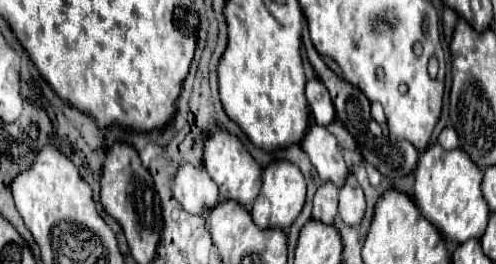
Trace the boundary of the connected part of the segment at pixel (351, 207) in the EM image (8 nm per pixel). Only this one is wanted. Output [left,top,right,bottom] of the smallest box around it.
[339,175,365,227]

